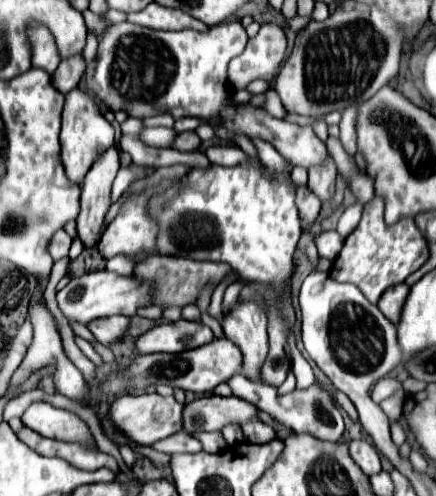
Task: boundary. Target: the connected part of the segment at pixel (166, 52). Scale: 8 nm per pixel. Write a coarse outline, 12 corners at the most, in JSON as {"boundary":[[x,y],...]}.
{"boundary":[[241,23],[199,33],[109,27],[87,87],[113,111],[197,117],[327,157],[311,127],[233,103]]}

